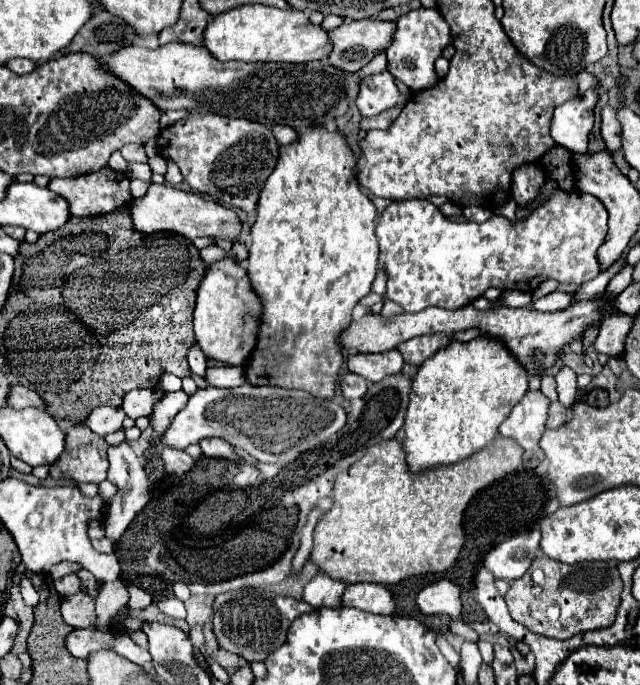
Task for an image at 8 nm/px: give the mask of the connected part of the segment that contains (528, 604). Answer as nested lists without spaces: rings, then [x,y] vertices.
[[[542,555],[532,561],[524,577],[510,583],[504,601],[510,615],[530,631],[554,639],[570,639],[582,631],[610,627],[620,605],[620,591],[620,573],[616,567],[610,567],[610,563],[592,561],[566,565]]]

